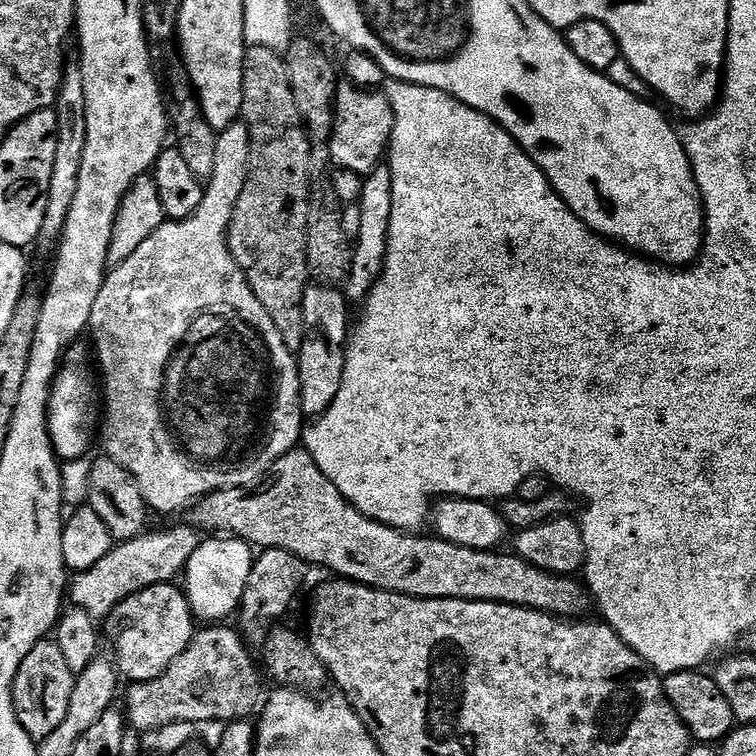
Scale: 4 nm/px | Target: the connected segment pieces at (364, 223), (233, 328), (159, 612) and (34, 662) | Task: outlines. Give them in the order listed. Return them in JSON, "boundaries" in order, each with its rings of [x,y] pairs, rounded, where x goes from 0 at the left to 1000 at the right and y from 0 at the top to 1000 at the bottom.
{"boundaries":[[[[503,216],[491,230],[481,234],[475,272],[479,278],[479,290],[474,310],[468,313],[466,354],[460,358],[458,372],[458,390],[466,399],[471,397],[480,399],[487,396],[492,388],[492,380],[497,377],[508,356],[511,325],[516,310],[516,278],[521,278],[521,235],[517,221],[512,216]]],[[[308,161],[303,169],[295,171],[288,179],[288,194],[286,196],[283,208],[283,230],[275,239],[270,250],[270,261],[262,272],[262,278],[257,278],[257,283],[251,283],[251,288],[245,291],[222,291],[210,302],[204,304],[204,310],[198,310],[198,315],[193,315],[193,320],[188,320],[188,325],[183,325],[183,331],[177,331],[177,336],[172,336],[172,341],[167,341],[167,347],[152,351],[139,364],[135,384],[130,384],[130,396],[124,398],[124,410],[119,415],[120,454],[124,456],[124,476],[130,483],[131,496],[135,499],[135,534],[138,529],[138,550],[135,545],[135,560],[130,566],[130,577],[138,581],[136,602],[144,603],[147,608],[156,611],[159,616],[165,619],[183,638],[183,643],[190,655],[190,663],[196,667],[197,673],[202,679],[206,677],[238,677],[259,665],[270,656],[275,656],[280,651],[288,648],[299,648],[300,646],[328,646],[339,636],[353,630],[354,624],[362,616],[362,611],[368,611],[368,606],[373,606],[373,601],[378,601],[384,594],[393,591],[398,586],[399,573],[405,565],[405,552],[399,537],[397,536],[397,484],[393,472],[378,458],[378,452],[373,447],[373,442],[368,437],[368,431],[362,431],[362,421],[357,421],[357,415],[352,415],[352,410],[347,405],[347,399],[341,399],[341,394],[336,389],[333,380],[328,377],[328,369],[323,365],[323,358],[312,351],[312,344],[304,336],[304,325],[302,324],[302,300],[310,288],[310,272],[315,272],[315,262],[320,262],[320,246],[325,246],[325,230],[331,220],[331,177],[328,168],[321,161]]],[[[228,770],[205,772],[167,791],[142,816],[140,825],[142,845],[143,841],[148,845],[148,857],[153,861],[151,877],[157,893],[183,905],[209,897],[209,892],[214,892],[220,881],[251,854],[262,835],[262,821],[254,812],[247,788]]],[[[60,844],[29,870],[29,881],[24,881],[24,892],[19,897],[16,922],[24,955],[49,981],[66,976],[77,960],[82,960],[82,950],[87,950],[87,939],[93,939],[93,918],[101,906],[101,894],[87,881],[87,870],[82,860],[77,860],[73,845]]]]}

